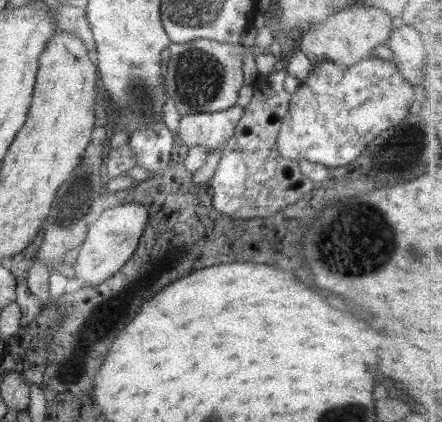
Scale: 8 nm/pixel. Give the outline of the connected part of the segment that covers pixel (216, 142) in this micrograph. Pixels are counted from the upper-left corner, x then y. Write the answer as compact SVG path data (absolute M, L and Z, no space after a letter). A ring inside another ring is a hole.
M236 104L228 110L211 113L183 115L179 124L179 137L184 145L202 146L210 151L222 148L234 135L245 108Z

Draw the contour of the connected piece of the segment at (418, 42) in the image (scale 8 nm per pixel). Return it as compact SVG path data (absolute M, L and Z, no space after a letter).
M396 24L396 30L390 34L387 44L390 44L394 52L393 60L400 68L403 77L418 89L422 84L422 68L424 68L424 56L422 56L422 37L417 29L410 24Z

